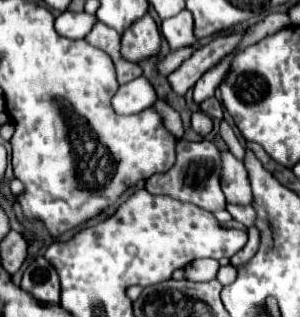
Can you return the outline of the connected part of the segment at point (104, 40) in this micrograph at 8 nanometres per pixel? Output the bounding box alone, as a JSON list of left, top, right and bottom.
[85,21,127,71]

